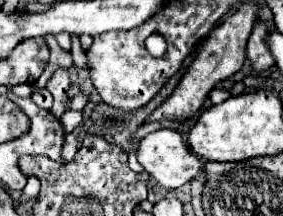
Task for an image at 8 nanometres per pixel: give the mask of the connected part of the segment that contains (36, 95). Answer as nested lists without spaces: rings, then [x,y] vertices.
[[[37,84],[33,86],[33,92],[31,92],[31,96],[29,96],[39,108],[45,108],[45,110],[49,110],[51,108],[51,102],[53,102],[53,96],[47,92],[47,88],[39,88]]]

